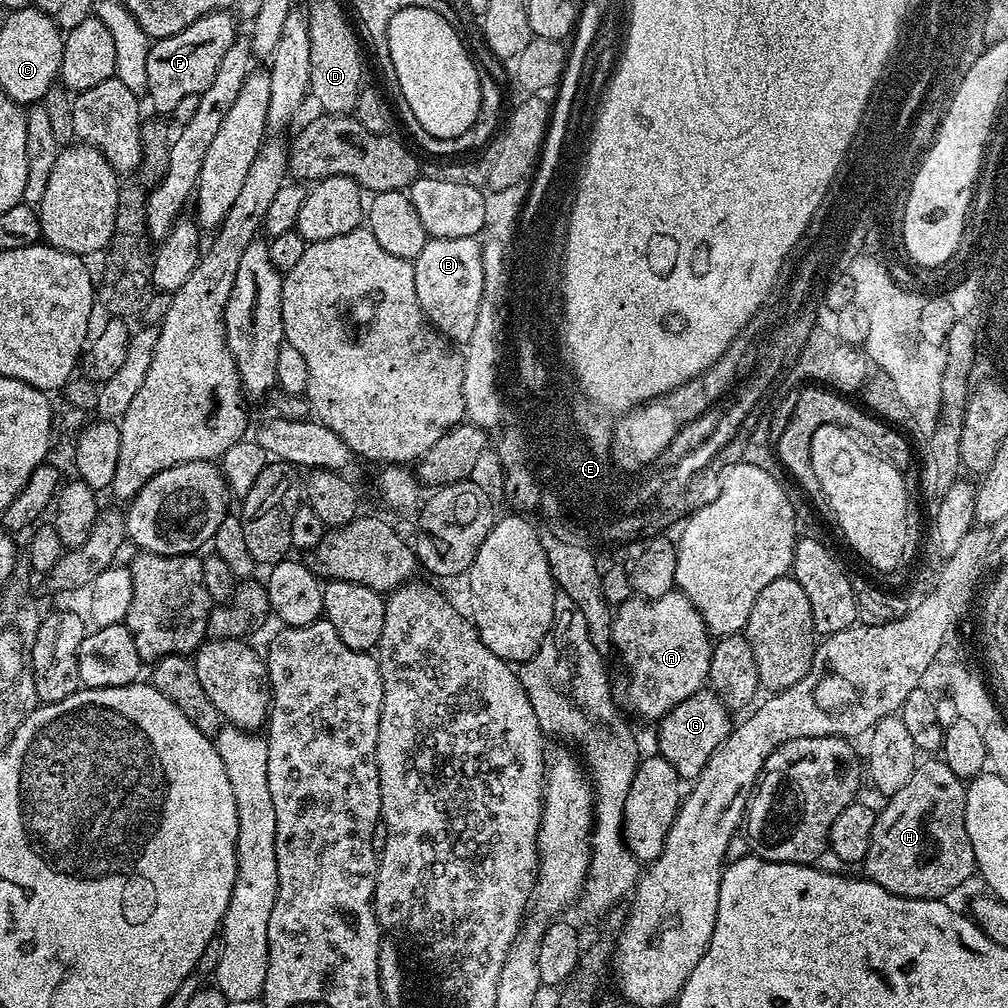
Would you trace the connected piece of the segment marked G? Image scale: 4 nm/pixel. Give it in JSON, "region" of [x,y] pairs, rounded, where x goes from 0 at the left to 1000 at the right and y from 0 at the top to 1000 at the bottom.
{"region":[[[695,685],[685,688],[681,696],[673,696],[669,704],[655,711],[651,726],[651,738],[654,749],[669,760],[676,775],[687,776],[696,768],[697,761],[704,755],[705,749],[716,741],[718,734],[728,721],[727,707],[705,685]]]}

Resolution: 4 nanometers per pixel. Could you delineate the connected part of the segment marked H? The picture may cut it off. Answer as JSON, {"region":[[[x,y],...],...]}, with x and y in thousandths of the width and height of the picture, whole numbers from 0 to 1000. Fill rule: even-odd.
{"region":[[[919,752],[910,757],[900,779],[903,786],[909,784],[911,788],[921,788],[925,796],[921,794],[909,796],[909,800],[895,800],[893,784],[878,795],[879,800],[869,809],[862,851],[855,857],[856,868],[895,890],[938,892],[969,862],[957,817],[959,781],[933,752]]]}

